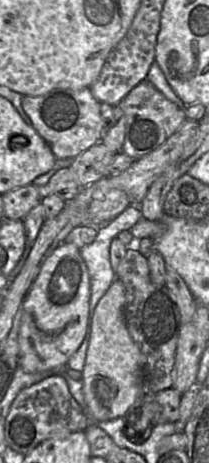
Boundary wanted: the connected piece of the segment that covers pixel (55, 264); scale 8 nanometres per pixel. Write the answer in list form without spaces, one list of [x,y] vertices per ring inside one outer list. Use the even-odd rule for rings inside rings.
[[[62,243],[45,260],[23,303],[18,366],[25,372],[60,370],[82,344],[87,330],[90,279],[80,249]]]

